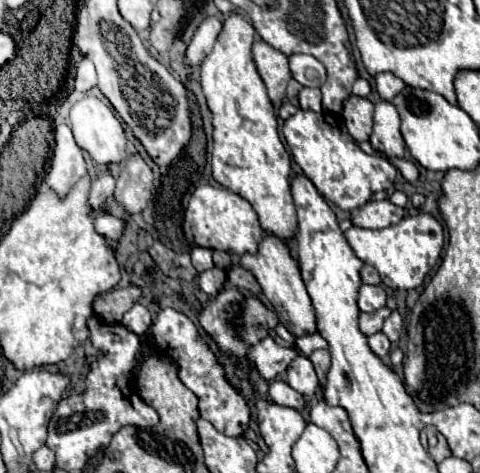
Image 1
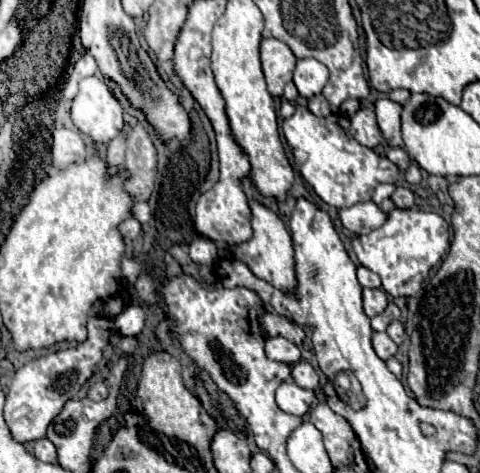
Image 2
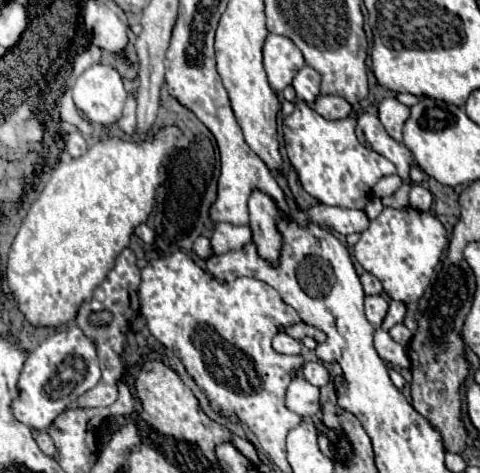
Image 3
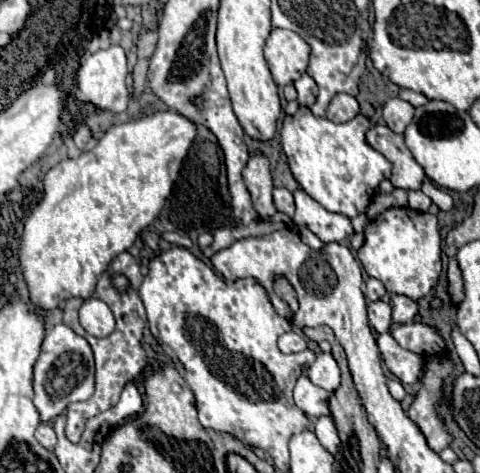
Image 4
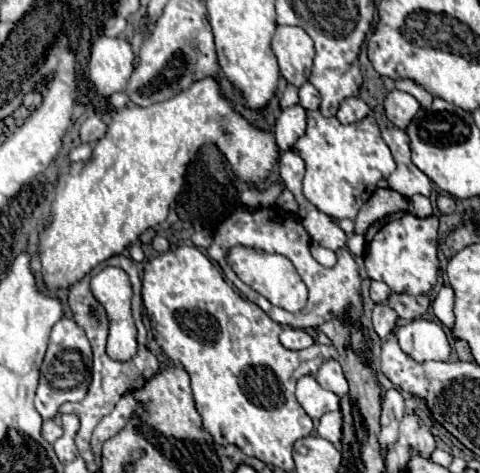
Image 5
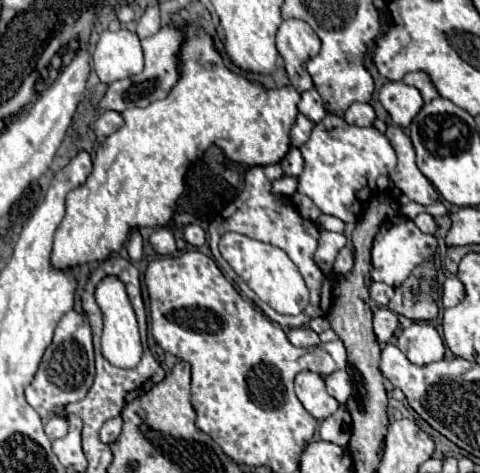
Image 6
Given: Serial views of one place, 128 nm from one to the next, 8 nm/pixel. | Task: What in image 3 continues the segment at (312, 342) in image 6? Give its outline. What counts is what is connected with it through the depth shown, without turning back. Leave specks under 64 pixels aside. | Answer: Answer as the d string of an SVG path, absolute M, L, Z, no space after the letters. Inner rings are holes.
M276 334L272 340L272 348L278 354L300 354L300 342L286 334Z

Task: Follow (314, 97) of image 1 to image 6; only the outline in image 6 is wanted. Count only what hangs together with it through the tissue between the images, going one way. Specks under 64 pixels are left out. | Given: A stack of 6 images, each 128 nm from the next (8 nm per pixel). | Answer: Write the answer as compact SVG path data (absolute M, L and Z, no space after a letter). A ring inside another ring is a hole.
M354 102L344 114L344 120L348 124L354 124L354 126L368 126L374 122L374 118L376 118L376 114L374 114L372 106L362 104L362 102Z

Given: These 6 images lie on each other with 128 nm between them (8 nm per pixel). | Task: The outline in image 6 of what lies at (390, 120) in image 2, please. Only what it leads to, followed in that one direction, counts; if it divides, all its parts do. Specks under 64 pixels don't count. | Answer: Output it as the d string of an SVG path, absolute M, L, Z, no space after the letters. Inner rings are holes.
M386 82L380 90L380 102L392 116L392 122L406 128L422 108L422 96L404 82Z

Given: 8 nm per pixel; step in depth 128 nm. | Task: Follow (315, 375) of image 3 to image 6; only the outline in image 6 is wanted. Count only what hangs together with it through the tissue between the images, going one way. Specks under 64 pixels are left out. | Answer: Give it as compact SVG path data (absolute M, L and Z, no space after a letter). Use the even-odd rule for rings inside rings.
M334 370L326 376L326 390L330 396L334 396L340 404L344 404L352 394L352 382L346 370Z

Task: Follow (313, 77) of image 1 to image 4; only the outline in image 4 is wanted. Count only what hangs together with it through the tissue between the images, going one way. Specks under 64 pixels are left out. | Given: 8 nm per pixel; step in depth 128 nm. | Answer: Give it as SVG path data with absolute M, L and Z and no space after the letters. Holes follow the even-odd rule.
M302 74L294 82L294 86L296 86L296 92L298 92L298 104L300 106L312 106L316 102L318 86L316 86L316 82L308 74Z

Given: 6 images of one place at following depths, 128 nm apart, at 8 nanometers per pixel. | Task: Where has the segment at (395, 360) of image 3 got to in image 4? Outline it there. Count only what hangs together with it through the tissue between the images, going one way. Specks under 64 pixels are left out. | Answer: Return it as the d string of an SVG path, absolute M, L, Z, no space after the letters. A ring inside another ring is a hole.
M390 332L378 334L376 338L382 360L386 364L386 368L402 382L402 384L414 384L420 380L420 372L422 372L422 356L404 350Z

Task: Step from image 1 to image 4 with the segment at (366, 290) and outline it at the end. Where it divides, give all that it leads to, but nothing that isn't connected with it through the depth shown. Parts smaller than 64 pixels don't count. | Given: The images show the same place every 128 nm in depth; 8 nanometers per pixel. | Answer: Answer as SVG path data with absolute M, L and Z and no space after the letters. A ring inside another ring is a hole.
M384 300L370 302L368 304L368 320L378 334L388 332L392 328L392 308L390 308L390 304L386 304Z

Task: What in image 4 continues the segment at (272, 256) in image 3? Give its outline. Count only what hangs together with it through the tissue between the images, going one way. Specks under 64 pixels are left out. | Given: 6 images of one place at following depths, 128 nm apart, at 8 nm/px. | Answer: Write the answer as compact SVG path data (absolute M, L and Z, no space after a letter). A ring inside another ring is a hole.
M252 154L242 176L244 176L246 188L252 194L252 204L258 216L260 218L274 216L276 208L272 202L272 176L268 168L268 158Z

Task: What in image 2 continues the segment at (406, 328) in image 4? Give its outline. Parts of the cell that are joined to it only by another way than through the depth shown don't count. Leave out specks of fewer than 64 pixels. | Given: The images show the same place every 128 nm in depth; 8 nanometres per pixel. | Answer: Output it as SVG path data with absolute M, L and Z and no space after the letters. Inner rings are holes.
M394 320L394 322L390 322L388 324L388 328L386 328L386 332L388 332L388 336L396 342L396 344L402 344L402 340L404 340L404 326L400 324L400 320Z

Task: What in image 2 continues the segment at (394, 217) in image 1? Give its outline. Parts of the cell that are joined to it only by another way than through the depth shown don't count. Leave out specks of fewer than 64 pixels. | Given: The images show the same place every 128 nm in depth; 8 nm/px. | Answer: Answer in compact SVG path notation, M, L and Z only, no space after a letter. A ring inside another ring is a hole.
M362 202L340 210L342 224L354 234L368 234L386 222L388 214L376 202Z

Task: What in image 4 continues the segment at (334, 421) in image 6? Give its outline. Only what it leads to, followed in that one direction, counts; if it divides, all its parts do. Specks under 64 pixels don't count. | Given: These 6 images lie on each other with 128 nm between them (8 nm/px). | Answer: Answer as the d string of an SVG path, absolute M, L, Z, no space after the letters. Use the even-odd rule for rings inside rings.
M320 416L314 424L314 432L320 440L320 444L330 452L330 454L336 454L338 446L340 446L340 440L338 440L338 432L336 432L336 426L332 424L332 418L330 416Z

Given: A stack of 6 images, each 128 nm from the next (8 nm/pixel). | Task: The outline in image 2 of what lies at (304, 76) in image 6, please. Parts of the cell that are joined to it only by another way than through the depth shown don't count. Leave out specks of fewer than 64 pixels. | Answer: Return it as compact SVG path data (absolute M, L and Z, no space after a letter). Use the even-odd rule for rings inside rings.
M266 38L260 42L260 60L262 60L262 72L266 76L268 92L274 98L282 96L284 86L292 80L296 56L284 42Z

